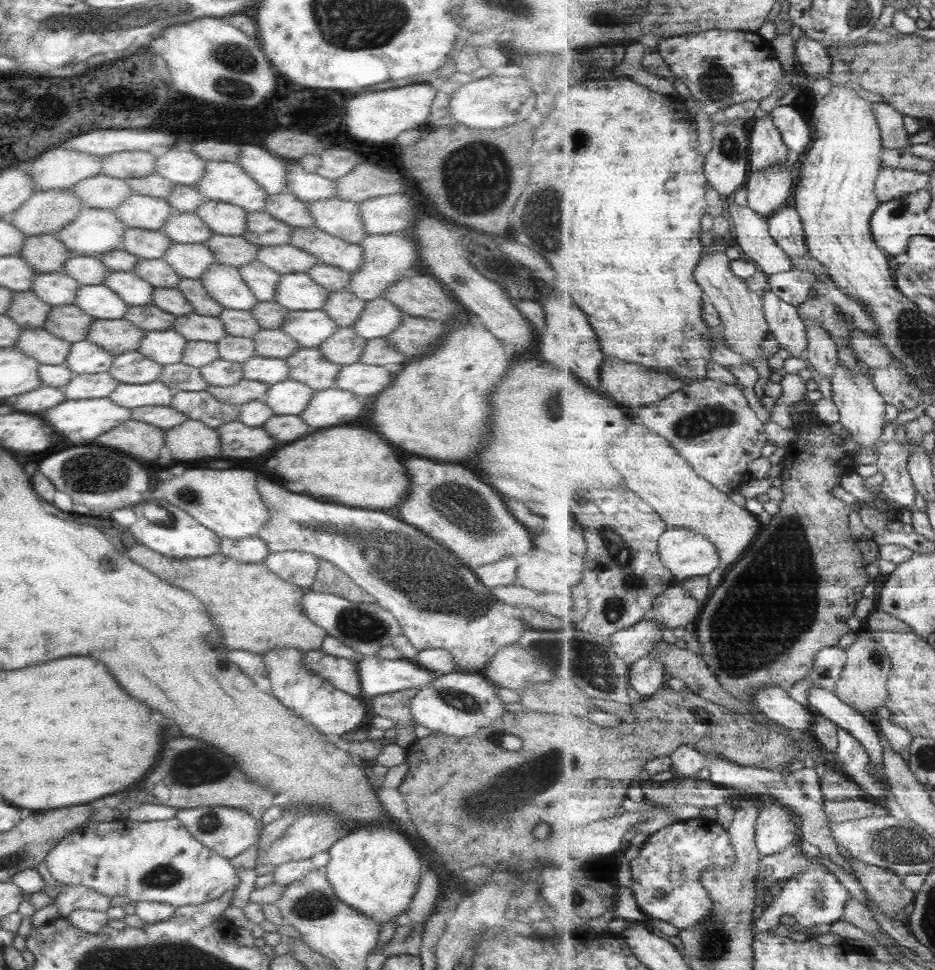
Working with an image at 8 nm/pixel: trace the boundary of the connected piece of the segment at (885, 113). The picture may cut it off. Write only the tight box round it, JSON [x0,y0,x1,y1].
[874,101,911,150]

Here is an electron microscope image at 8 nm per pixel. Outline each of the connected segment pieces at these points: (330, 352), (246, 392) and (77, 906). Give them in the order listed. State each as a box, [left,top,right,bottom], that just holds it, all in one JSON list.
[[318,326,365,367],[204,379,268,407],[53,884,110,918]]

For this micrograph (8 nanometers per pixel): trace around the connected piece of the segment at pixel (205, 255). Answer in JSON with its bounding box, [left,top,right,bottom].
[162,243,215,279]

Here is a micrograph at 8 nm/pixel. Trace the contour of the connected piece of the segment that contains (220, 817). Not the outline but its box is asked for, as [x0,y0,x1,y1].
[174,806,262,859]

